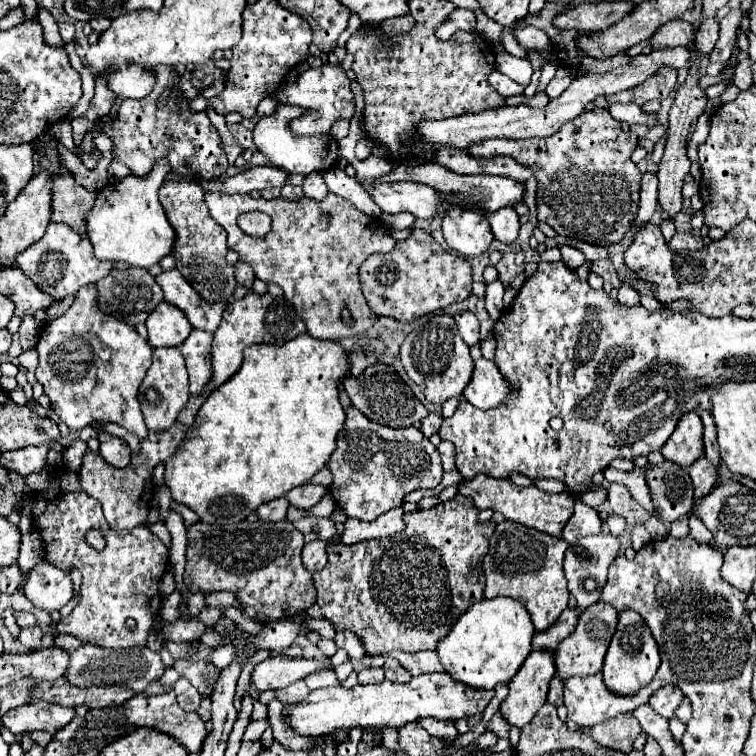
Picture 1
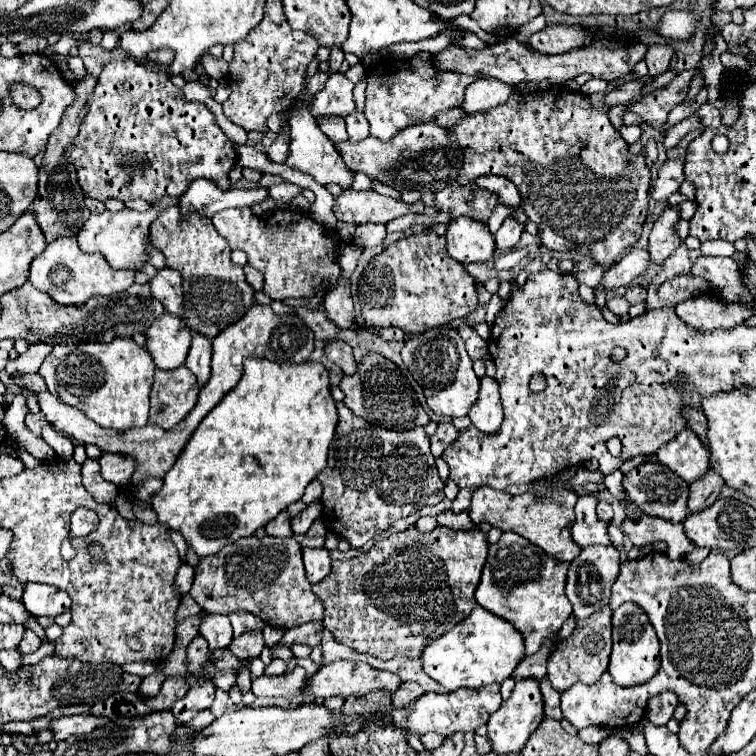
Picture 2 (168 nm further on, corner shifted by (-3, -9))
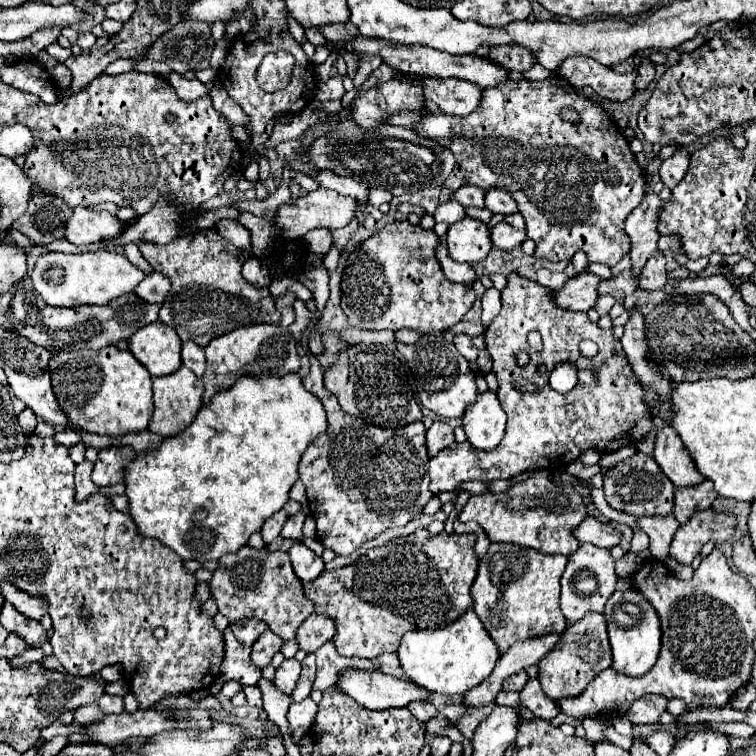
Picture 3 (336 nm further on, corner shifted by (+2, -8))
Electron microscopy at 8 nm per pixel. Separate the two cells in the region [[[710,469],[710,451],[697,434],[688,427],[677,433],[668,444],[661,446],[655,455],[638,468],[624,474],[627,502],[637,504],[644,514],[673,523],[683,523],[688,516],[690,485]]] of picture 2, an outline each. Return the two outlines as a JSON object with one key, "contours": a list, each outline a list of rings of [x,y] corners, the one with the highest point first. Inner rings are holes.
{"contours":[[[[688,427],[677,433],[668,444],[661,446],[655,460],[690,485],[710,469],[710,451],[707,445]]],[[[650,459],[628,474],[624,474],[623,487],[625,487],[627,502],[637,504],[644,514],[673,523],[683,523],[688,516],[690,484],[655,459]]]]}

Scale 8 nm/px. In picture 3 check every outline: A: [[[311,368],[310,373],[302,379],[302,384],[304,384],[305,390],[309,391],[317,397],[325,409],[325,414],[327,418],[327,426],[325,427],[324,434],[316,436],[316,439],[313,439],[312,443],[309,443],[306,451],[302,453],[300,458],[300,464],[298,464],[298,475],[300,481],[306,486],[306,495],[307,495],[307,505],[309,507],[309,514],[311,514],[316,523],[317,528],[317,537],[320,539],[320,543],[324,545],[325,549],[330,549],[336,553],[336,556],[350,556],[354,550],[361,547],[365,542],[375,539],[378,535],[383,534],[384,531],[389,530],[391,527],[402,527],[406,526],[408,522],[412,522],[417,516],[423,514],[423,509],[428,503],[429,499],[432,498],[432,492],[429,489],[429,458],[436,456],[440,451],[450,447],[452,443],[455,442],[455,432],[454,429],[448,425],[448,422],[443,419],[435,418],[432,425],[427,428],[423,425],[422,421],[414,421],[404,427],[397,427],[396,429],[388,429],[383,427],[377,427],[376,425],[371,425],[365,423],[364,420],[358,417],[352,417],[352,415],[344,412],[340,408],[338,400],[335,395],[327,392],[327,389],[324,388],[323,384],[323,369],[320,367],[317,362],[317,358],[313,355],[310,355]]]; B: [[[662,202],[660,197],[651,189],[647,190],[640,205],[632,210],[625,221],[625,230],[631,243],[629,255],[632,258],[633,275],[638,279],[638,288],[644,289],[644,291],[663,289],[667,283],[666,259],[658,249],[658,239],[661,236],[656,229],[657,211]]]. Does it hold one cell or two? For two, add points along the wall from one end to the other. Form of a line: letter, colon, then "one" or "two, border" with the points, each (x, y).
A: two, border (427, 428), (424, 436), (426, 452), (429, 457)
B: two, border (658, 251), (640, 269), (638, 278)

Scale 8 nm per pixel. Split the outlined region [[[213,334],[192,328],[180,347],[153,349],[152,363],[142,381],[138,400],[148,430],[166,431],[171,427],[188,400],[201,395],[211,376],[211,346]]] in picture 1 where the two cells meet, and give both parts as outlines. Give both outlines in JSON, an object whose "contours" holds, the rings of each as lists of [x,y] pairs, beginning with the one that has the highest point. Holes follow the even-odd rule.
{"contours":[[[[192,328],[189,337],[179,347],[184,356],[192,397],[201,395],[202,390],[209,384],[212,338],[212,333]]],[[[179,347],[153,349],[151,360],[150,368],[139,388],[138,400],[148,430],[166,431],[173,425],[188,400],[192,398],[189,390],[189,376]]]]}

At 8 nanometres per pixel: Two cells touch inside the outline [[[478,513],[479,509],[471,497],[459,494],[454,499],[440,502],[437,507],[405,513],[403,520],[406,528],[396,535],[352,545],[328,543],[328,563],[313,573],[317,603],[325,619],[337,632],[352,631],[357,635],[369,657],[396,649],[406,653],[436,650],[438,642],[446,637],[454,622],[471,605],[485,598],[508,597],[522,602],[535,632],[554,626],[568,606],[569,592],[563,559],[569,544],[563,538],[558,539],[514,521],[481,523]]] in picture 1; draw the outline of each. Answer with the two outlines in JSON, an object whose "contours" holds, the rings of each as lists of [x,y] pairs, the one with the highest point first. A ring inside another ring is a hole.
{"contours":[[[[459,494],[454,499],[440,502],[437,507],[405,513],[403,520],[406,528],[396,535],[352,545],[328,543],[328,563],[313,573],[317,603],[325,619],[332,623],[337,632],[352,631],[357,635],[369,657],[396,649],[406,653],[436,650],[438,642],[446,637],[454,622],[471,605],[485,599],[485,578],[481,564],[496,524],[493,521],[481,523],[478,513],[479,509],[471,497]]],[[[505,520],[496,524],[481,564],[485,578],[484,597],[508,597],[522,602],[535,632],[546,631],[554,626],[568,606],[569,592],[563,571],[563,559],[568,546],[563,538],[558,539],[514,521]]]]}

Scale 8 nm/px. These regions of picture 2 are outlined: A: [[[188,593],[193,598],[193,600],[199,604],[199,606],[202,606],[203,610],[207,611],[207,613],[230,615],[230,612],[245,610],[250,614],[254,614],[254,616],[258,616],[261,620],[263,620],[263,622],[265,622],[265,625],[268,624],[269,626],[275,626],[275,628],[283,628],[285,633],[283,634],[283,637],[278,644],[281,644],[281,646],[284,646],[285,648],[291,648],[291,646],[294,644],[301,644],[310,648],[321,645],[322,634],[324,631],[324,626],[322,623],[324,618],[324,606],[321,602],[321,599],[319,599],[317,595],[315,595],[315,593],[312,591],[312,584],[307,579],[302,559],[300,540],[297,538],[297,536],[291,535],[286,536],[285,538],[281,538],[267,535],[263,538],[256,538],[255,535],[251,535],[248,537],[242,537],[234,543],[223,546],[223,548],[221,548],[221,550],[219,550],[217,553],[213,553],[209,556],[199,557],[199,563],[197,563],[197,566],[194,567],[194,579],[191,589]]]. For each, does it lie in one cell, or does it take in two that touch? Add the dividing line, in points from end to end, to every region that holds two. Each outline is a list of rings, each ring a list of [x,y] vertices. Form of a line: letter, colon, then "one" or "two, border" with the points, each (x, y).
A: two, border (321, 621), (307, 621), (285, 630)

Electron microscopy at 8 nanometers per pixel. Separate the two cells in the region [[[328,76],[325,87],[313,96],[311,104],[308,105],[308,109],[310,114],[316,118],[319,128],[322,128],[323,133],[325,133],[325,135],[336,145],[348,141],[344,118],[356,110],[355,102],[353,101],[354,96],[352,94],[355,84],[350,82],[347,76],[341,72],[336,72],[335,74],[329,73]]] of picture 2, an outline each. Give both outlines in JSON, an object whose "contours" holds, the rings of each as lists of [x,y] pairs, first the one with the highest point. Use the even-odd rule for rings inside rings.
{"contours":[[[[329,73],[325,87],[319,90],[308,105],[310,114],[319,117],[339,116],[345,118],[356,110],[352,94],[355,84],[347,79],[345,74]]],[[[327,116],[319,117],[316,121],[319,128],[322,128],[323,133],[325,133],[335,145],[348,141],[346,123],[343,118],[339,116]]]]}

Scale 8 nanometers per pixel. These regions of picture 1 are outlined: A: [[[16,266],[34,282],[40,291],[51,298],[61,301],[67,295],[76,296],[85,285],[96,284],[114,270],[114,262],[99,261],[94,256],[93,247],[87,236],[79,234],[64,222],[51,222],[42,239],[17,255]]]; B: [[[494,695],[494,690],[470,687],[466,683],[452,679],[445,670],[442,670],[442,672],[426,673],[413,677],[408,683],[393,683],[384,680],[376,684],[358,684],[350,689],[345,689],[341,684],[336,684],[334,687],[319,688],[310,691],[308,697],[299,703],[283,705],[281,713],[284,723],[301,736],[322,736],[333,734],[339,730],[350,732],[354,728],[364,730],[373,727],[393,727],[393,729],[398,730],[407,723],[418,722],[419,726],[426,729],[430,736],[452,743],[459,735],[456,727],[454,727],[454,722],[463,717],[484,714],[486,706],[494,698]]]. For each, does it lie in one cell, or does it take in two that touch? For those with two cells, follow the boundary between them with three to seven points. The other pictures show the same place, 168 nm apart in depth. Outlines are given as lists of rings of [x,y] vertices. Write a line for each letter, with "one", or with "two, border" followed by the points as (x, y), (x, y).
A: one
B: two, border (416, 721), (419, 718), (430, 716), (453, 722)

